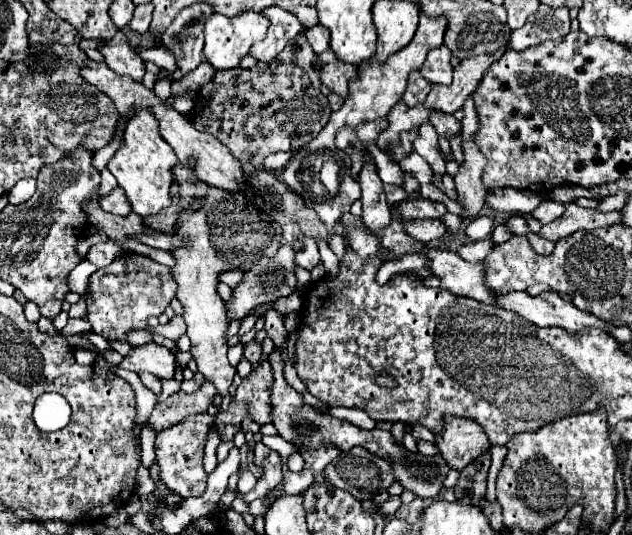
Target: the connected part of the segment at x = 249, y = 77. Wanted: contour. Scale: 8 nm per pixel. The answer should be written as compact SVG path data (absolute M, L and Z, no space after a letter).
M298 33L270 63L250 69L216 71L214 79L194 93L190 121L198 131L210 131L244 165L258 169L262 159L278 151L296 151L312 141L328 123L328 99L320 93L322 63L304 33Z

